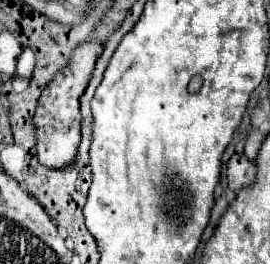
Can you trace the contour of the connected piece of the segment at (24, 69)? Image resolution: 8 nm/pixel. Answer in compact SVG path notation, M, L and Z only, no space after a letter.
M23 48L21 56L17 58L17 76L19 78L31 78L33 74L33 66L35 66L35 56L33 56L33 50L31 48Z

